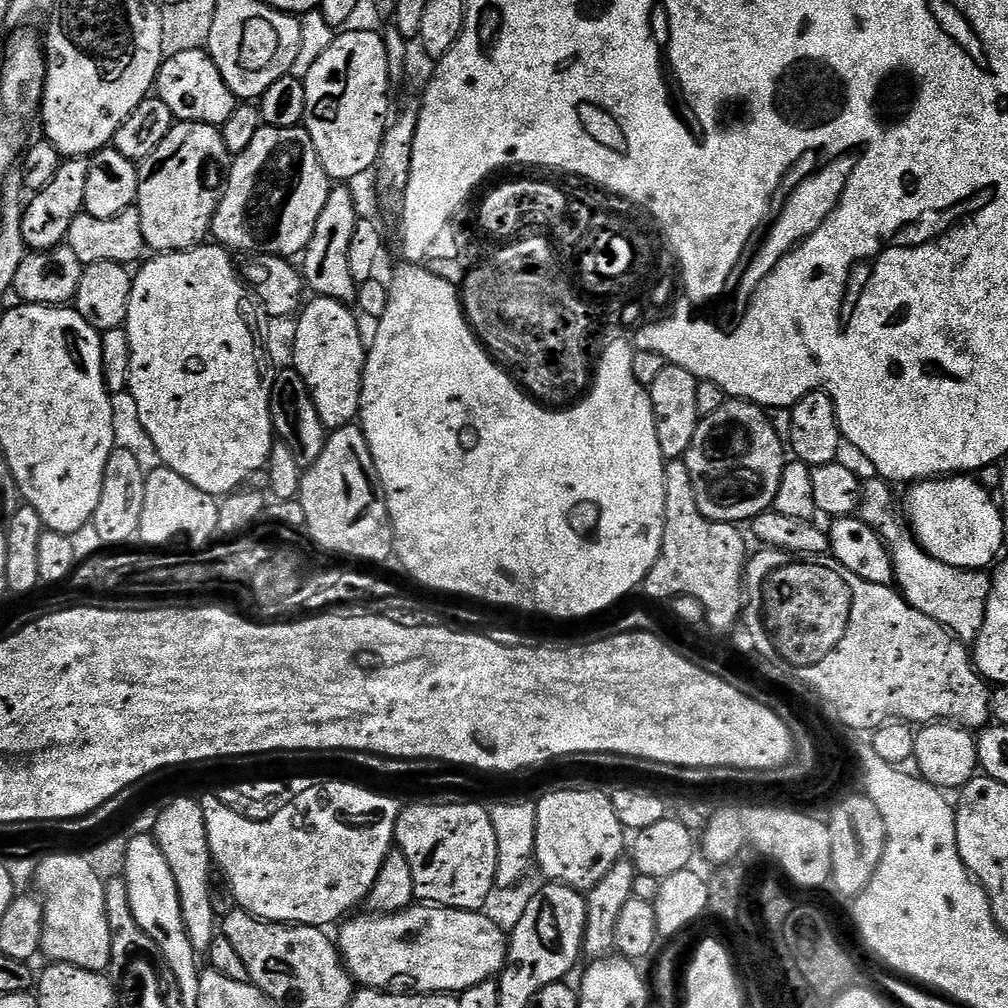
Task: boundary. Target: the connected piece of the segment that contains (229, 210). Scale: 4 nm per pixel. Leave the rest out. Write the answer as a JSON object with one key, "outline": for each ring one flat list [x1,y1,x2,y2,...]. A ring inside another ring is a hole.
{"outline":[[261,126,250,146,227,169,211,235,217,245,233,253,299,257,318,226,318,214,326,206,329,191,328,175,304,127]]}

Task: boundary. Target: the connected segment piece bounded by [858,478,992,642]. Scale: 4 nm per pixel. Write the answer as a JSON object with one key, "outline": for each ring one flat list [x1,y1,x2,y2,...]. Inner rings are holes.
{"outline":[[883,478,871,479,865,479,860,489,858,515,866,522,866,526,870,526,870,530,874,530,884,540,892,559,894,584,900,595,907,604,914,606,914,610,926,614,926,618,934,618,934,622,947,628,957,640,975,642,980,637,986,618,992,576,984,570,955,568,926,554,915,536,902,523,898,496,892,493,893,485]]}

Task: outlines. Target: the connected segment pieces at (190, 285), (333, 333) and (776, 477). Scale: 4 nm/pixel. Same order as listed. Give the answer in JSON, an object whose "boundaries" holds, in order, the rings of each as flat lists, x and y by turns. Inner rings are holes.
{"boundaries":[[[208,242,199,248,189,248,186,252,165,252,145,259,132,277,130,290,130,306,128,307,128,337,130,338,130,382,128,392,136,403,136,416,144,427,150,443,156,447,160,455,159,463,163,467,174,470,174,474,182,474,190,486,198,486,206,494,223,498,239,489,247,481,250,474,261,471,267,465,268,455,272,452,274,429,270,414,270,398,272,397,272,378,274,368,268,365,268,352,264,349,264,336,260,333,261,309,243,279,238,275,238,268,232,265,233,257,223,247]],[[316,296,312,298,312,301,310,300,303,305,302,311,295,321,295,323,297,322,296,337,292,340,291,367,302,378,302,382,306,382,306,390,310,390,310,398,314,398,318,418,322,418,325,429,344,428,353,423,360,415,366,336,364,340,363,334,360,333,360,324,356,321,357,313,349,305,340,300,332,300,328,296]],[[728,398,722,410,703,417,694,430,694,442,682,459,690,470,698,510,706,518,740,526,743,520,750,522,775,505,786,463,786,444,768,416,759,404]]]}

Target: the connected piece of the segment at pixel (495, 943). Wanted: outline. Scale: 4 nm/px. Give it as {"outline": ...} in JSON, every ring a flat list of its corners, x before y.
{"outline":[[409,906,401,912,367,915,341,923,338,935,340,958,349,976,365,988,401,994,459,994,499,977,508,963,508,936,483,911]]}

